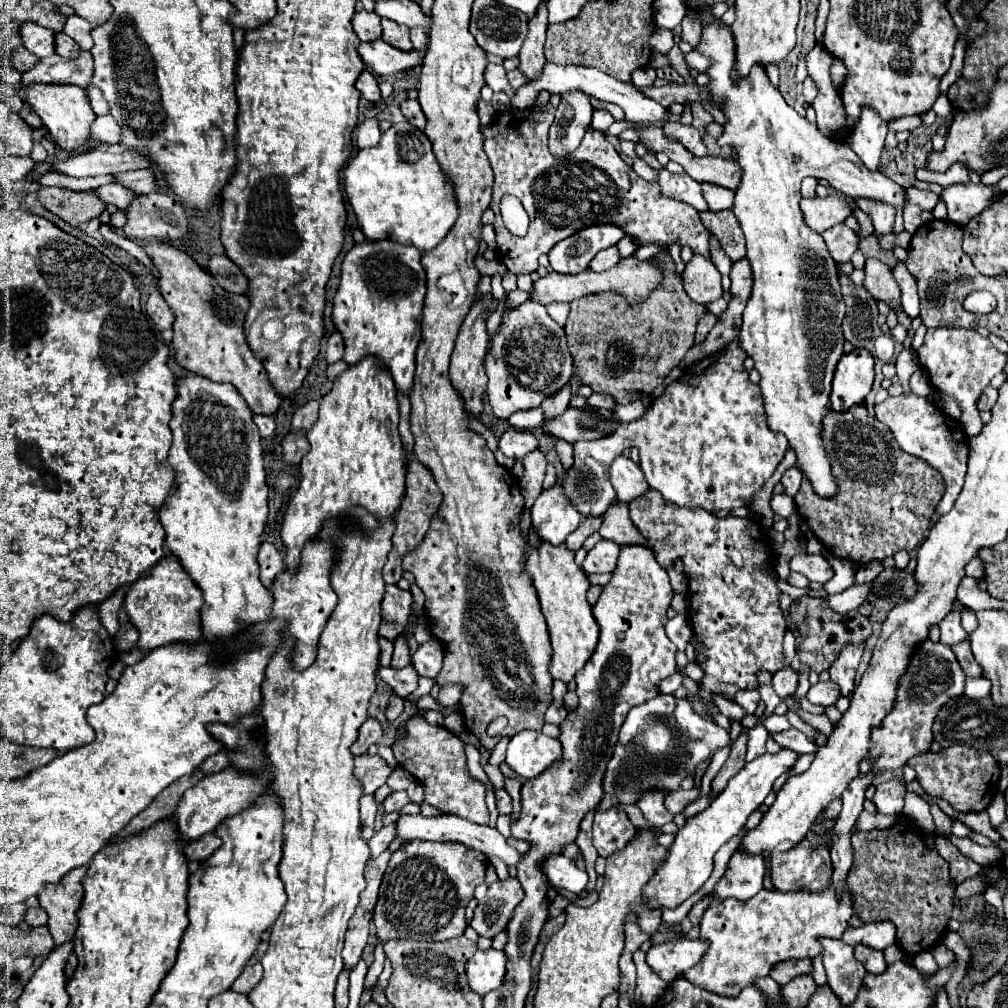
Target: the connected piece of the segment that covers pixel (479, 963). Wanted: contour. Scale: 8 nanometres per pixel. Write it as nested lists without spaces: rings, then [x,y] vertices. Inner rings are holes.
[[[484,950],[476,952],[472,958],[466,960],[466,978],[470,990],[484,996],[490,990],[502,984],[506,970],[506,956],[502,950]]]

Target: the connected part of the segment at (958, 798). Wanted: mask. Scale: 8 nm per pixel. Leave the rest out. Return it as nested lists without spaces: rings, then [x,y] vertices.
[[[950,746],[936,754],[920,754],[906,762],[916,770],[916,780],[928,796],[944,798],[956,812],[982,812],[988,808],[990,798],[998,792],[1000,764],[986,750],[970,750],[966,746]]]

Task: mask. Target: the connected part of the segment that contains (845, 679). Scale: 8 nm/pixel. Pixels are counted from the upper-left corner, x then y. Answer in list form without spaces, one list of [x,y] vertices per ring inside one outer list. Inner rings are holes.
[[[862,642],[860,644],[846,644],[828,670],[830,680],[840,686],[842,696],[848,696],[854,690],[854,676],[856,676],[856,668],[860,664],[860,658],[862,658],[862,650],[864,650]]]

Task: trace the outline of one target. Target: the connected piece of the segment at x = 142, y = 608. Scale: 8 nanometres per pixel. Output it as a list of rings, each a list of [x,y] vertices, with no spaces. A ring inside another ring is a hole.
[[[174,556],[162,558],[156,566],[152,566],[142,578],[138,578],[124,600],[126,614],[130,616],[132,626],[140,632],[136,648],[144,654],[152,652],[154,648],[166,644],[196,644],[202,640],[202,624],[200,624],[200,608],[204,604],[200,588],[190,580],[186,570]]]

